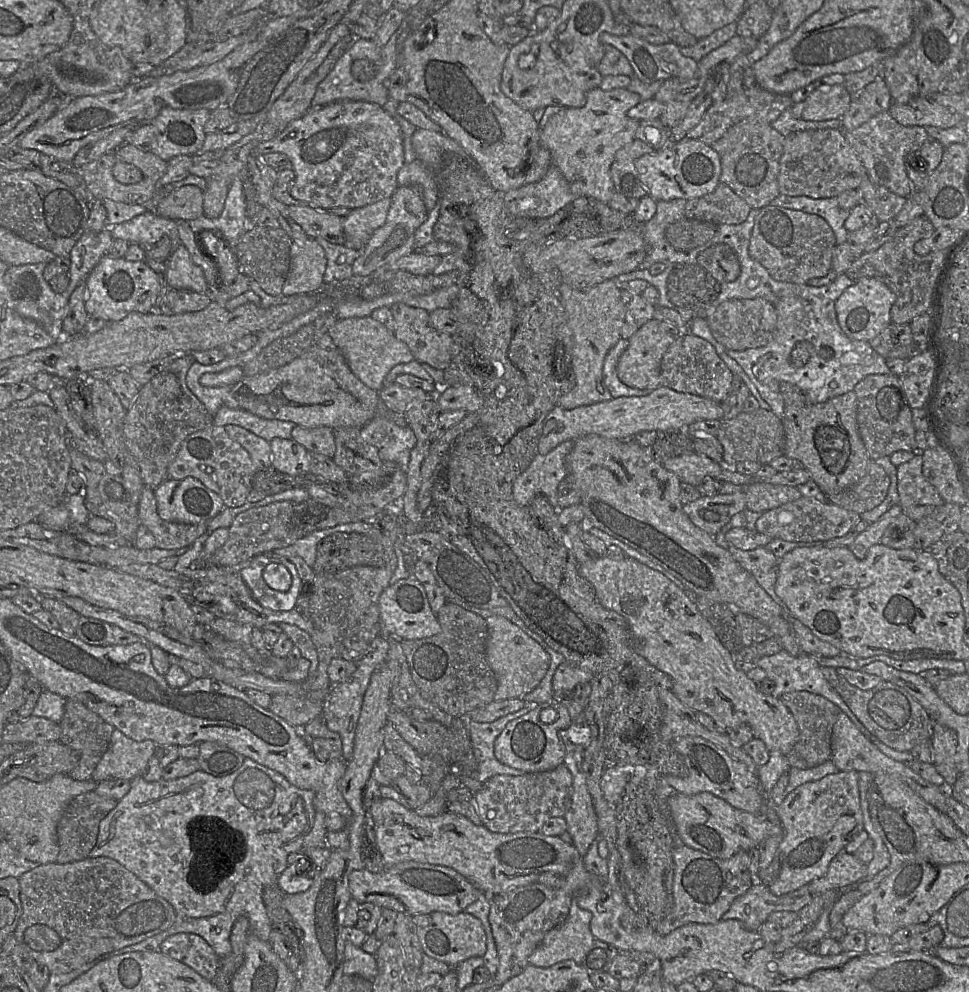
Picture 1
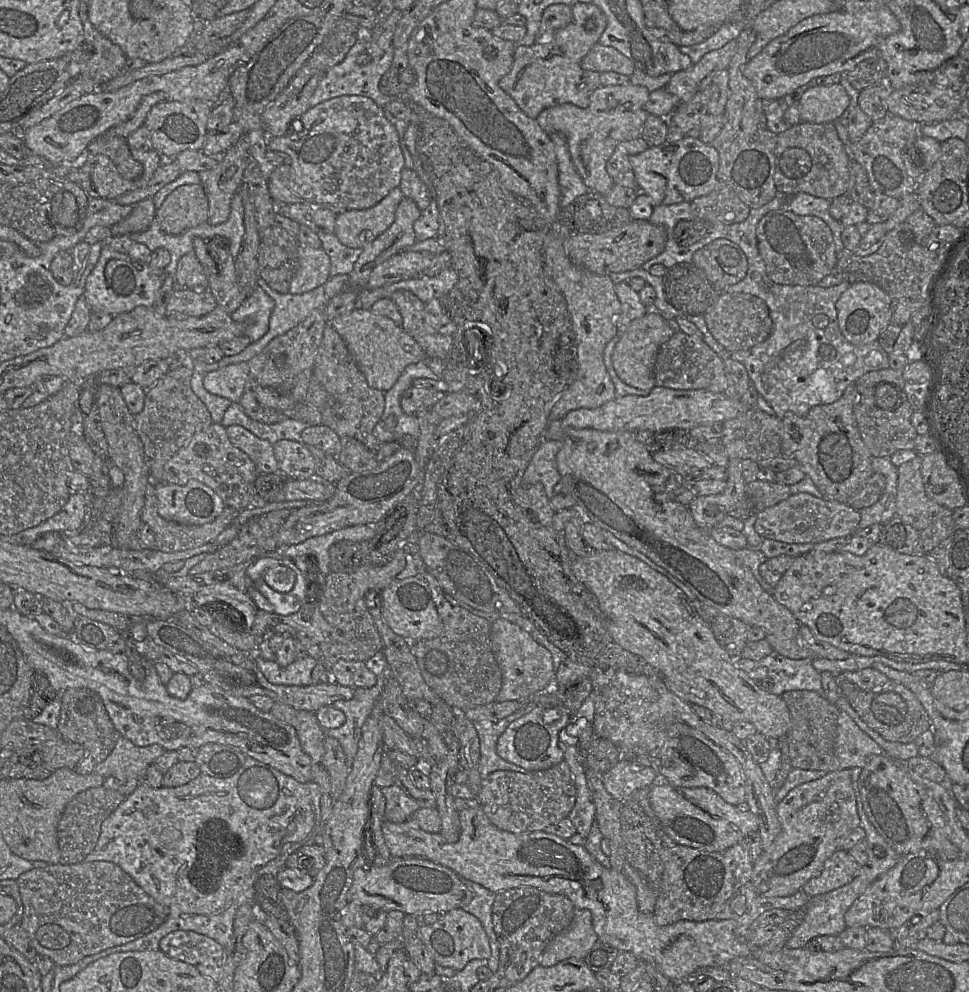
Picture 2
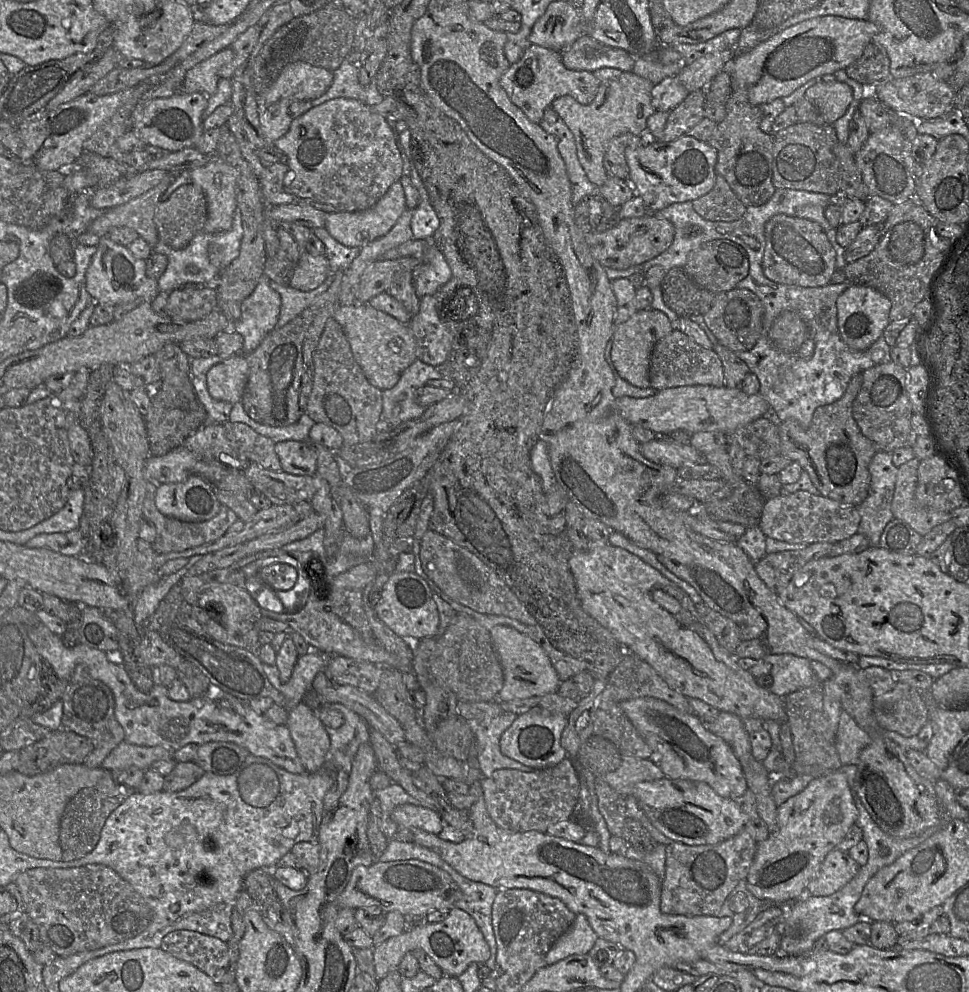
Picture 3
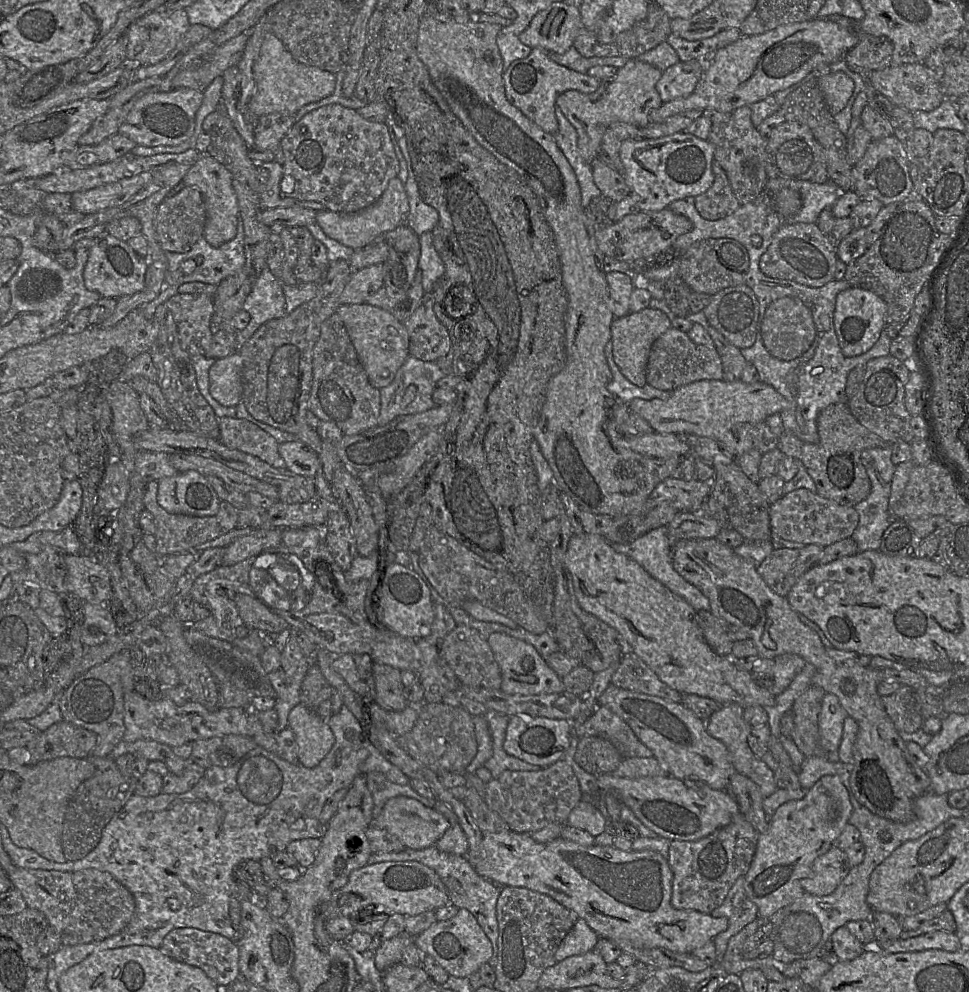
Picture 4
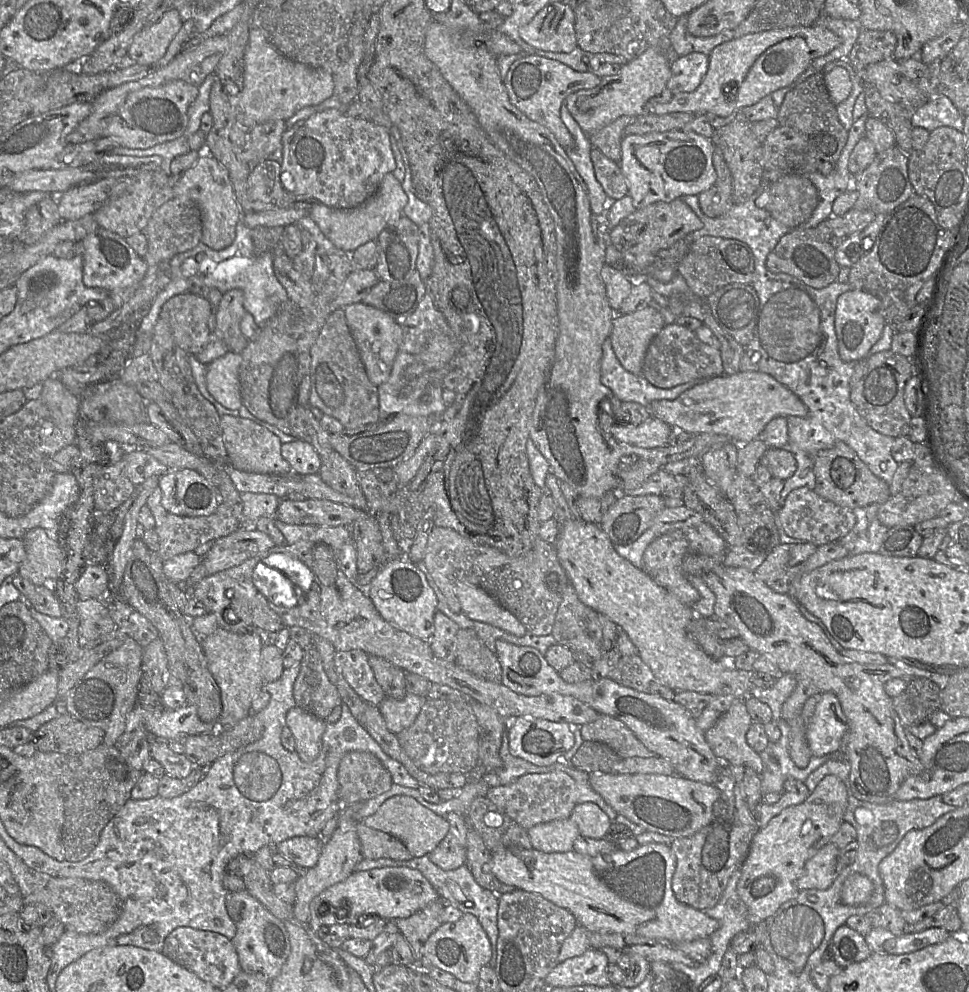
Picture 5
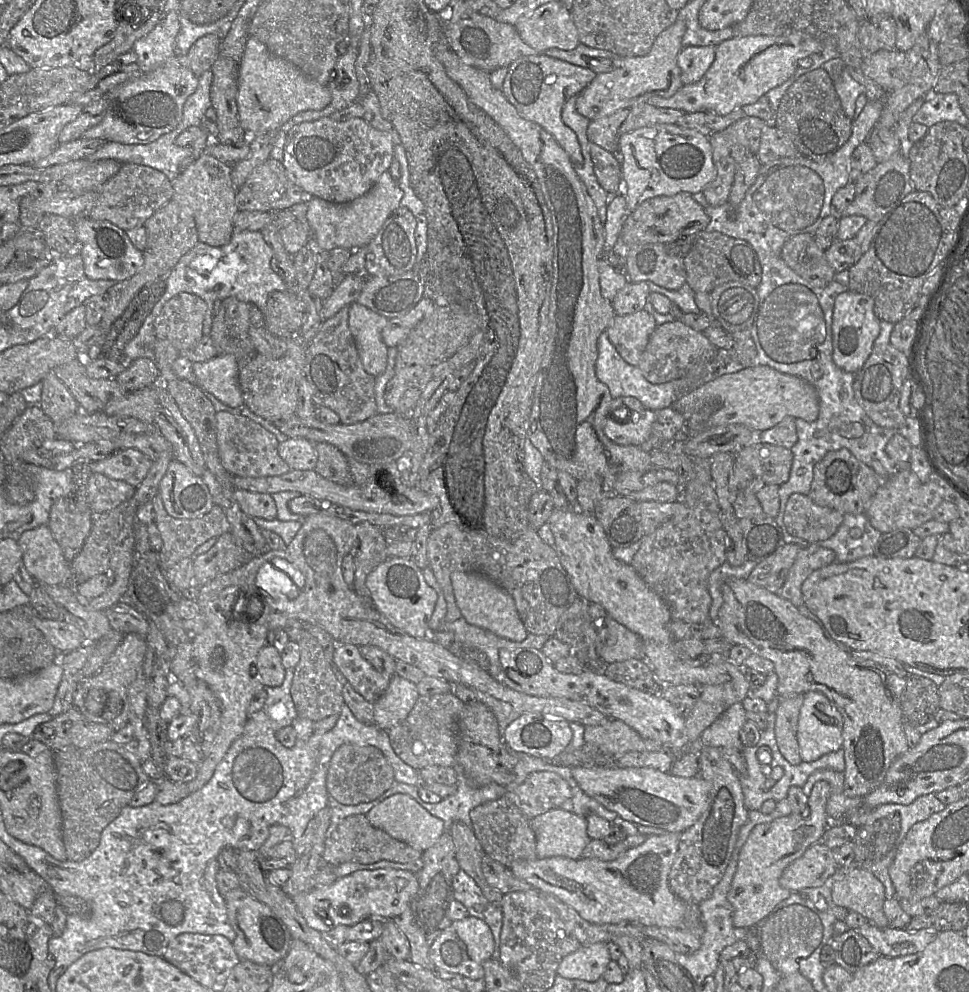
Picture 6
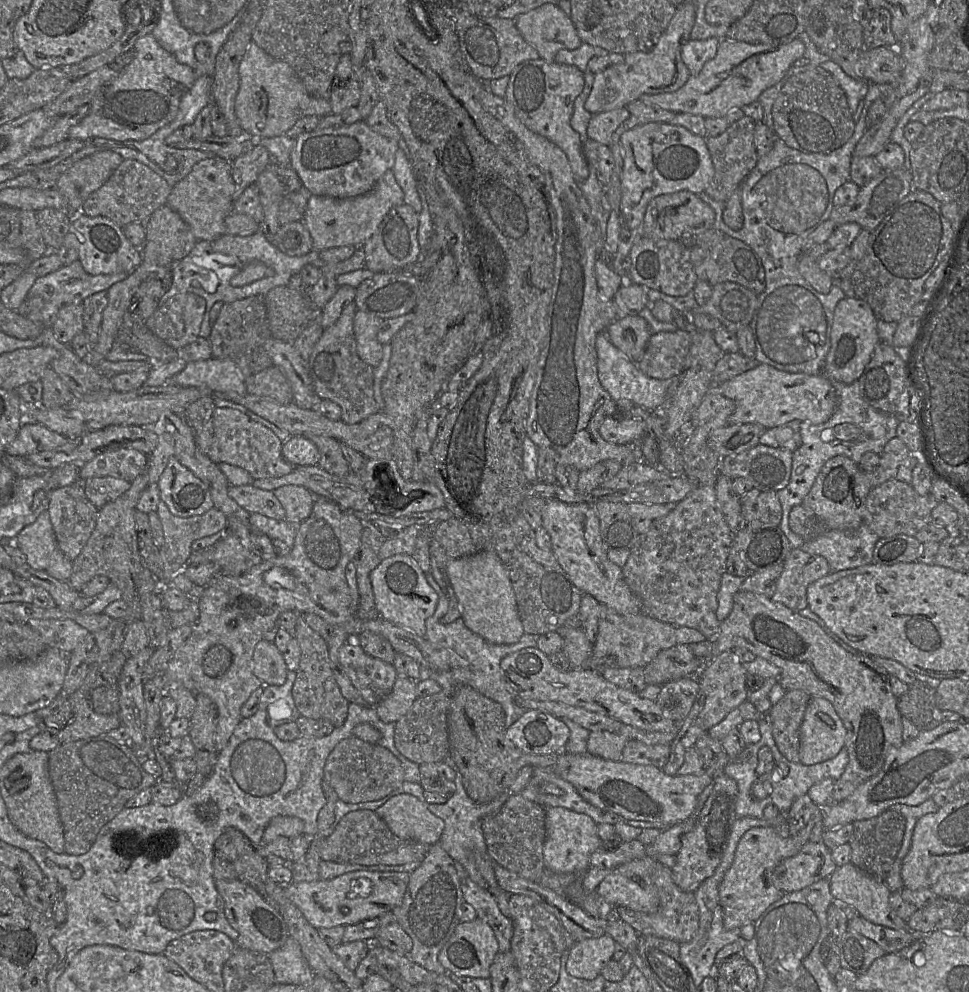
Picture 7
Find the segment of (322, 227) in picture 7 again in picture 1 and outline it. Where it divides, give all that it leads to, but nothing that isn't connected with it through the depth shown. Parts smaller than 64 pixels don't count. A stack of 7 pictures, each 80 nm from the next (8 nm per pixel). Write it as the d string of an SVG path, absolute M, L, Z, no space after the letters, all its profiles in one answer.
M388 197L351 209L343 217L343 245L350 249L363 249L375 230L384 225L390 205L391 197Z

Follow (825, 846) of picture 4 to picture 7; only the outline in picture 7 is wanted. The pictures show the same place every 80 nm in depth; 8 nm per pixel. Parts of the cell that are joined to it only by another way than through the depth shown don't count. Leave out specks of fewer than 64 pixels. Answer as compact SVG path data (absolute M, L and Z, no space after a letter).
M809 822L798 834L789 837L780 836L771 826L755 826L744 833L738 842L734 860L719 886L726 929L741 928L756 921L771 904L784 896L785 892L776 888L772 882L773 871L782 860L796 855L810 841L812 826L813 822Z

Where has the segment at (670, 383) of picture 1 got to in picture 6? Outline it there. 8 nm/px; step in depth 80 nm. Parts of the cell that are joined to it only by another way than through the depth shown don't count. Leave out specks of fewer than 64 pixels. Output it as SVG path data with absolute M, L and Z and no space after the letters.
M674 320L656 327L642 353L638 367L649 382L661 384L682 378L693 365L707 365L717 353L718 348L704 333L694 330L680 320Z

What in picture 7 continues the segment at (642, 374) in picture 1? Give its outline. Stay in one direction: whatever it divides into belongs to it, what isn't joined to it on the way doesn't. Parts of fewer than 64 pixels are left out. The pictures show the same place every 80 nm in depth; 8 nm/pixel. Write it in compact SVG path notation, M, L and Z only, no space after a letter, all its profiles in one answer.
M635 315L616 318L607 327L606 334L619 351L638 363L649 342L651 331L647 321Z

